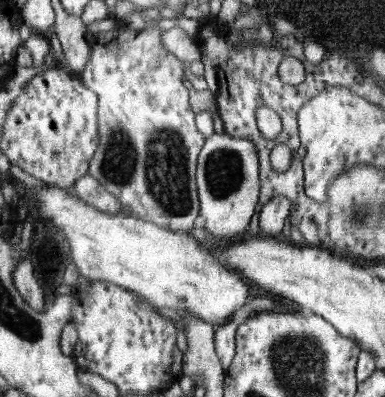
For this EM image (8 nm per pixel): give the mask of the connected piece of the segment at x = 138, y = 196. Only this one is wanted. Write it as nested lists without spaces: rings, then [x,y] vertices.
[[[118,21],[118,24],[109,32],[95,32],[88,35],[90,57],[88,64],[77,74],[79,80],[82,81],[88,89],[95,91],[99,95],[98,104],[98,125],[99,125],[99,142],[98,150],[95,151],[94,158],[90,160],[90,170],[88,174],[97,180],[105,189],[107,189],[121,204],[125,206],[125,211],[132,216],[139,217],[146,221],[151,221],[173,232],[177,230],[191,230],[193,222],[196,222],[197,214],[199,214],[199,197],[197,186],[197,168],[198,156],[201,154],[207,137],[195,128],[195,111],[189,104],[189,90],[183,86],[183,62],[174,54],[171,54],[163,45],[163,30],[155,30],[154,28],[144,28],[143,30],[131,30]]]

